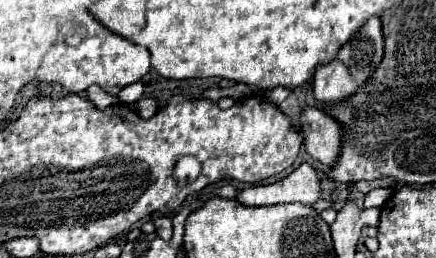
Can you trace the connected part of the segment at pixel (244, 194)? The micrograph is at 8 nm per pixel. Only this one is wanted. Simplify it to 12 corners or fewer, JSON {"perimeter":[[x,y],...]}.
{"perimeter":[[304,162],[286,178],[238,192],[246,206],[314,204],[316,170]]}

